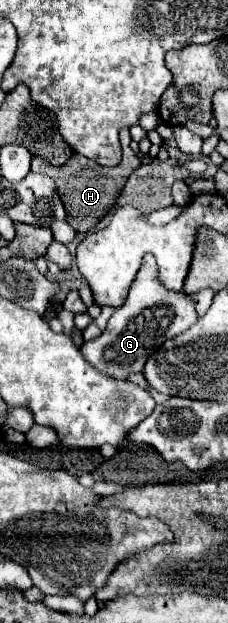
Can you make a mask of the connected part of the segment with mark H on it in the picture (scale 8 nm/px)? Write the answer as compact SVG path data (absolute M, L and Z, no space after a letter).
M123 128L119 133L119 139L122 147L122 162L114 168L106 168L106 166L100 166L98 162L90 160L90 158L84 158L82 154L74 154L64 166L56 168L56 166L50 166L44 158L32 158L32 172L38 172L38 174L46 174L50 176L54 182L56 182L56 188L58 188L58 194L60 194L60 200L66 208L66 222L76 230L76 232L88 232L90 228L94 228L102 218L104 214L114 206L118 194L120 194L120 188L126 184L128 176L140 166L140 160L138 156L130 150L130 142L132 141L129 129Z

